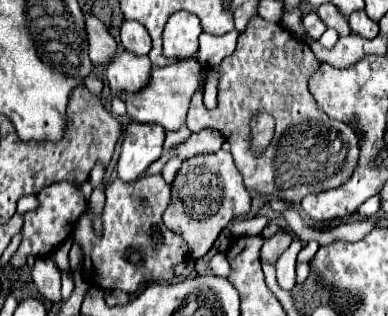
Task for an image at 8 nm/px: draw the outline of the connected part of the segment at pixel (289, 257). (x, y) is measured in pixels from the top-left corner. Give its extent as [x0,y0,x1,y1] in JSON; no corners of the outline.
[275,238,303,290]

